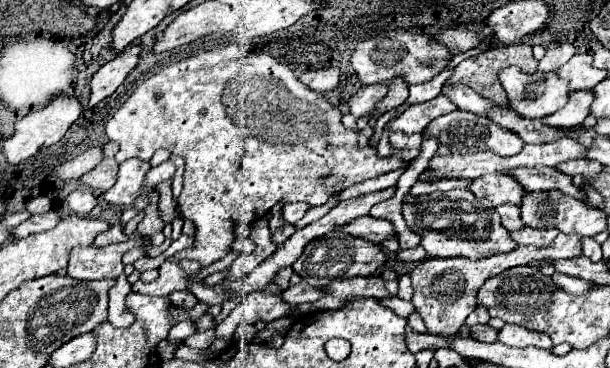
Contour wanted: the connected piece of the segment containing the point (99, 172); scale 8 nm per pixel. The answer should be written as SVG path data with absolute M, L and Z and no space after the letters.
M107 142L103 146L103 160L91 170L87 172L81 182L97 192L107 192L115 180L117 180L117 168L119 164L115 162L115 154L117 154L117 144L115 142Z

